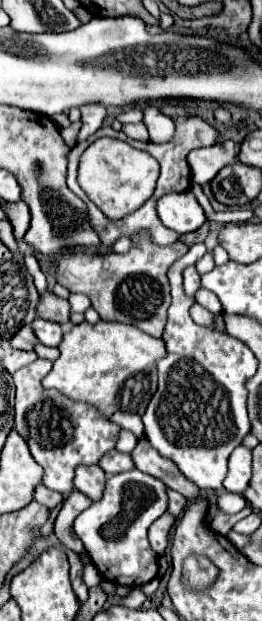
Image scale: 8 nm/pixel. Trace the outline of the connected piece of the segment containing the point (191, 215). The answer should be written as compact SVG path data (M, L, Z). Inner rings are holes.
M191 191L163 195L157 201L157 215L165 227L179 235L197 231L205 223L205 213Z

